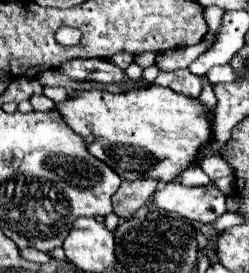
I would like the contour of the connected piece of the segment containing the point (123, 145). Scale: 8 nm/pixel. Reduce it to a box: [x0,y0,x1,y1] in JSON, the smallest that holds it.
[57,84,213,184]

